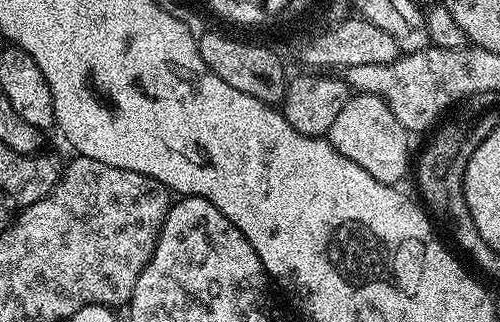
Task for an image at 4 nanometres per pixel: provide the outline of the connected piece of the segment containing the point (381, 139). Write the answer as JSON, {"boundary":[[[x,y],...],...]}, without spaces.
{"boundary":[[[369,92],[349,95],[346,106],[342,106],[326,139],[336,147],[338,154],[350,158],[350,162],[358,162],[358,166],[362,166],[370,178],[378,178],[378,182],[396,186],[408,172],[410,134],[402,122],[394,118],[394,110],[390,110],[382,98],[372,96]]]}

